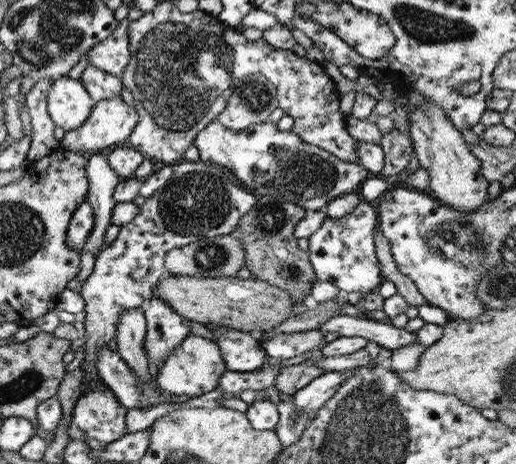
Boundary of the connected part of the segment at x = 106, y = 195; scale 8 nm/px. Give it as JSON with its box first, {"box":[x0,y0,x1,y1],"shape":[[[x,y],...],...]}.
{"box":[82,153,119,260],"shape":[[[105,153],[90,154],[86,156],[86,181],[88,181],[88,192],[85,201],[93,212],[93,227],[84,243],[82,250],[90,254],[90,258],[95,260],[102,250],[103,234],[110,222],[110,215],[114,201],[112,194],[118,184],[119,179],[112,172],[112,167],[108,166]]]}

